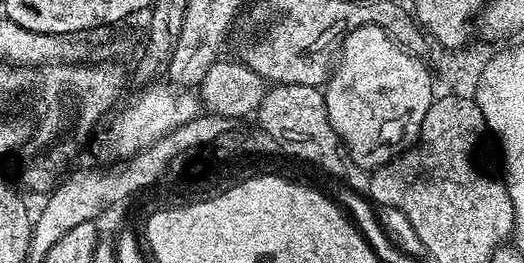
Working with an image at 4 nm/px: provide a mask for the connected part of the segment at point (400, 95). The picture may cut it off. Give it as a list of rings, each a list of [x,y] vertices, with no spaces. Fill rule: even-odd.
[[[380,26],[349,30],[338,47],[338,57],[322,87],[324,103],[343,149],[348,149],[353,164],[365,172],[386,165],[401,153],[404,133],[411,126],[419,127],[430,108],[432,78],[416,58]]]

